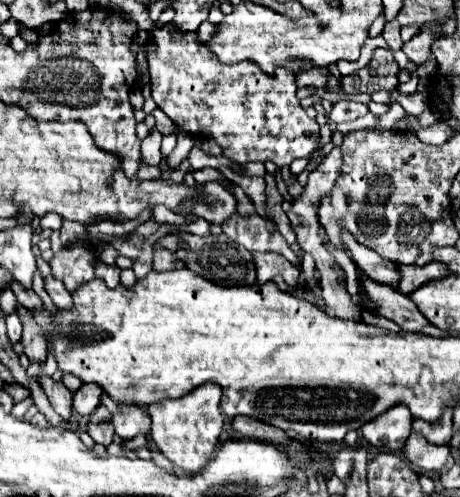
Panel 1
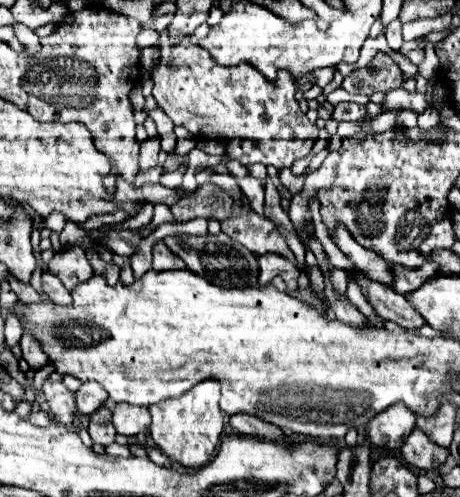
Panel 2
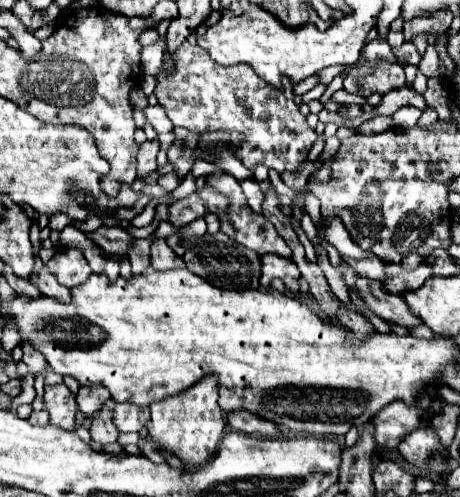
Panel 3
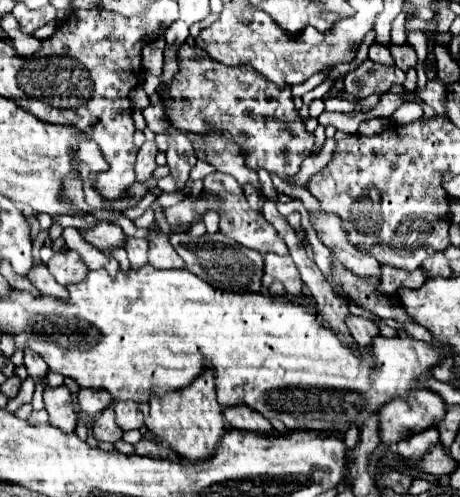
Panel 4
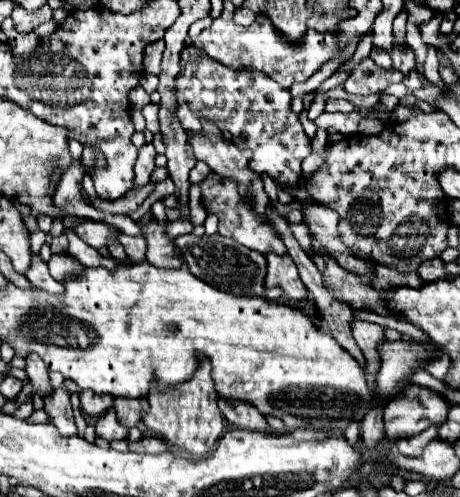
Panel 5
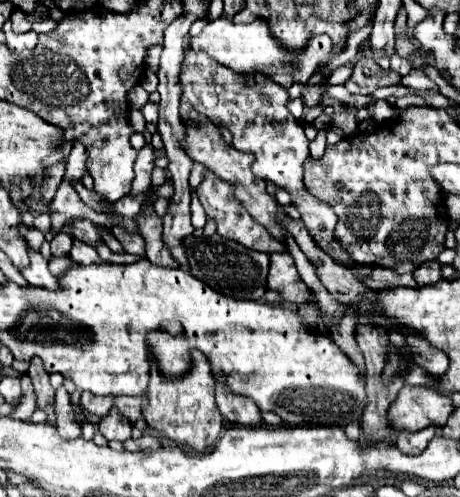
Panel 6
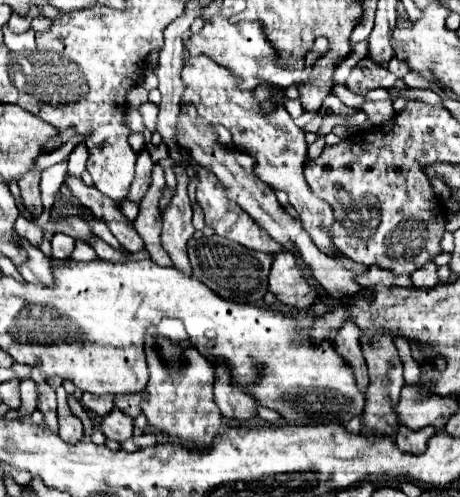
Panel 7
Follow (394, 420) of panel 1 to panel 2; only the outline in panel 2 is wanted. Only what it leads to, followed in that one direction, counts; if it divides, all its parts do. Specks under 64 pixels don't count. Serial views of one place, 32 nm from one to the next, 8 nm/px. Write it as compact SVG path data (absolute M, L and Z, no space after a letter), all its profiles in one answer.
M394 404L388 408L388 412L380 412L380 416L374 416L366 428L364 436L372 442L372 446L382 450L400 450L404 444L404 438L414 430L416 416L404 408L404 404Z

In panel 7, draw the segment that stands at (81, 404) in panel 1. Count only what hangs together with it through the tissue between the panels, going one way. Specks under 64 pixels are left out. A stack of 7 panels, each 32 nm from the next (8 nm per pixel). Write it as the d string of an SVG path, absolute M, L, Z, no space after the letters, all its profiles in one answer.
M84 392L82 394L82 406L98 416L106 416L112 408L114 408L114 396L108 394L108 396L92 396L90 392Z

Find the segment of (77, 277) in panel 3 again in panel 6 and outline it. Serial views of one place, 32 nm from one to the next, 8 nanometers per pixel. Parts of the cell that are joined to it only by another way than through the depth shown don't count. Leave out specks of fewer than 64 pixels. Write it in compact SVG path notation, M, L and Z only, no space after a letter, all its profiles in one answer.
M52 256L52 260L48 262L50 272L52 272L52 276L56 276L56 278L60 278L66 270L70 270L72 264L74 264L74 262L72 262L70 256Z

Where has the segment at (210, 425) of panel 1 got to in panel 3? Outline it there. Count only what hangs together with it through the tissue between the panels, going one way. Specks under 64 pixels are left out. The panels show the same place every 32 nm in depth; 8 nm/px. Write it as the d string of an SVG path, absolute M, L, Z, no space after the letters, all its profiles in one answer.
M206 376L192 388L184 390L182 396L170 396L156 404L150 404L148 432L152 440L186 466L206 464L224 434L224 412L218 406L218 380Z

